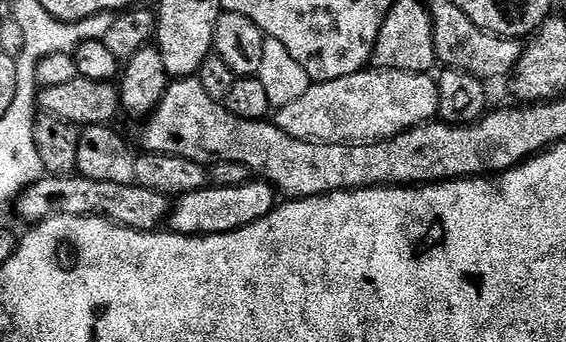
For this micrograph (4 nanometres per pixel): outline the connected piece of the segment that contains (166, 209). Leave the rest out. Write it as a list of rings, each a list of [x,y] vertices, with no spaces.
[[[43,176],[39,182],[32,184],[27,190],[22,191],[16,199],[18,214],[26,224],[37,224],[45,218],[54,218],[57,214],[68,216],[84,216],[85,218],[104,218],[107,222],[114,222],[117,226],[127,226],[129,230],[145,230],[154,232],[158,226],[167,221],[172,209],[171,199],[160,192],[152,192],[152,188],[144,188],[137,184],[108,184],[105,180],[88,180],[81,176],[67,176],[55,178]]]

